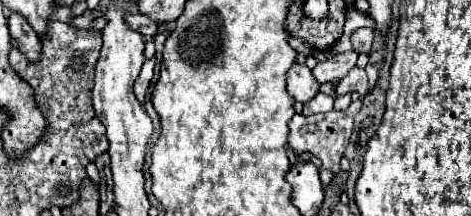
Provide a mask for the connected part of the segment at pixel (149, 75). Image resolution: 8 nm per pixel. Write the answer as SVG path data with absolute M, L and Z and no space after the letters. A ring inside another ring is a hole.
M151 57L151 59L147 59L147 61L143 63L141 75L139 75L137 85L135 85L135 95L137 95L137 99L139 99L141 103L143 103L143 99L145 99L145 93L147 93L147 89L149 89L151 79L153 79L153 69L155 69L155 57Z

